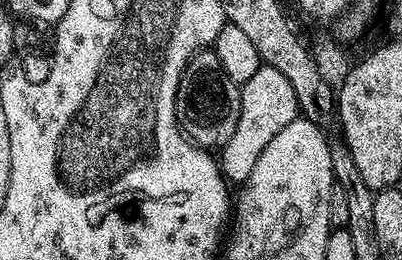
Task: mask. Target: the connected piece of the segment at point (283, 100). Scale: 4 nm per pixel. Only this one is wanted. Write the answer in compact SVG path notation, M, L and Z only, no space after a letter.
M262 64L261 69L255 71L255 75L251 75L251 79L247 79L247 83L239 88L239 123L235 126L235 135L231 135L231 139L227 139L225 146L219 150L221 174L229 183L245 182L255 162L259 160L259 155L263 155L263 150L267 148L267 143L271 143L271 139L275 139L275 135L279 135L287 123L297 120L299 116L295 87L291 87L291 79L275 71L275 67Z

